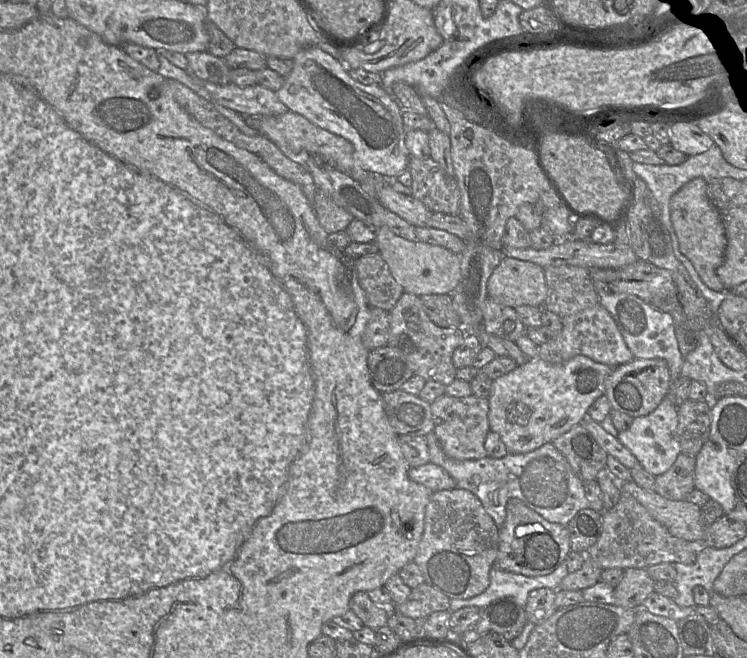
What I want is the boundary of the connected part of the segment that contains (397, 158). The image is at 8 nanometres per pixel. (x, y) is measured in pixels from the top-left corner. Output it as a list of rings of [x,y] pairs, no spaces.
[[[319,47],[302,49],[293,62],[291,72],[284,77],[282,87],[276,91],[277,97],[289,111],[298,113],[318,127],[348,140],[354,149],[354,160],[364,170],[396,180],[400,172],[408,169],[409,152],[405,145],[402,107],[381,85],[364,85],[355,81],[340,60]]]

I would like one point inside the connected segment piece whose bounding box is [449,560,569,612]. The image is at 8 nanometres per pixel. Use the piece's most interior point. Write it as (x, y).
(503, 584)

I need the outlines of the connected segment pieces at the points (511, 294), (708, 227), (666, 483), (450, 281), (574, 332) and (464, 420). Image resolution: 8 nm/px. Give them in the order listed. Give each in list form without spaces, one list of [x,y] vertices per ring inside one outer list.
[[[503,257],[488,279],[487,296],[499,304],[543,307],[547,285],[542,267]]]
[[[697,177],[684,184],[670,199],[670,218],[680,252],[693,264],[702,281],[714,291],[723,291],[717,268],[723,263],[727,239],[724,224],[707,196],[707,182]]]
[[[680,453],[669,470],[655,476],[654,491],[674,501],[685,500],[695,489],[696,458]]]
[[[385,226],[377,228],[375,242],[379,248],[378,253],[387,263],[393,278],[406,293],[417,296],[449,294],[460,281],[459,256],[442,246],[409,241],[394,234]]]
[[[601,304],[562,318],[563,328],[555,339],[563,361],[583,355],[612,368],[634,359],[610,313]]]
[[[444,394],[431,403],[431,413],[434,421],[434,433],[437,436],[443,452],[456,460],[478,460],[487,456],[484,443],[490,431],[488,398],[474,395],[467,397],[452,397]]]

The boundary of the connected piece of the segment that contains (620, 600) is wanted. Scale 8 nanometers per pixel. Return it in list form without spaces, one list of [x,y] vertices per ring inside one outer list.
[[[628,568],[614,588],[613,605],[628,608],[642,608],[644,600],[654,592],[655,581],[650,578],[645,568]]]

